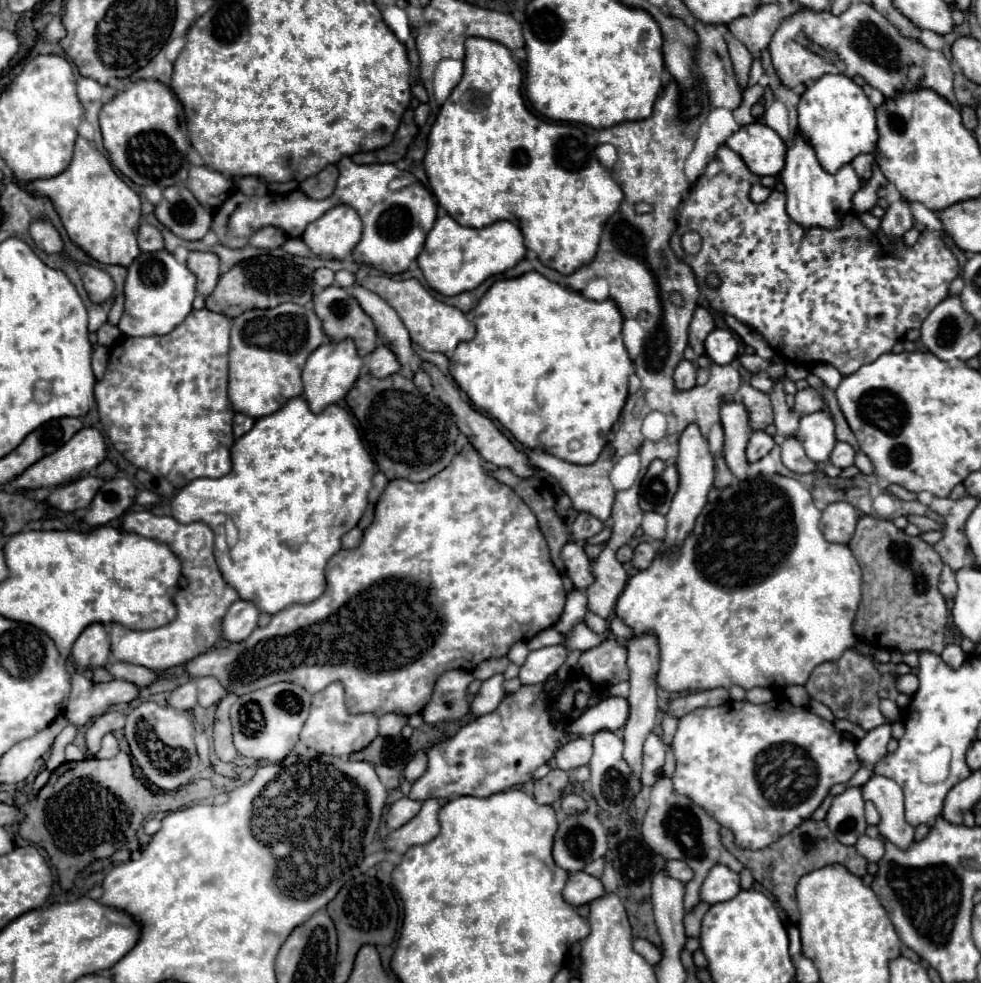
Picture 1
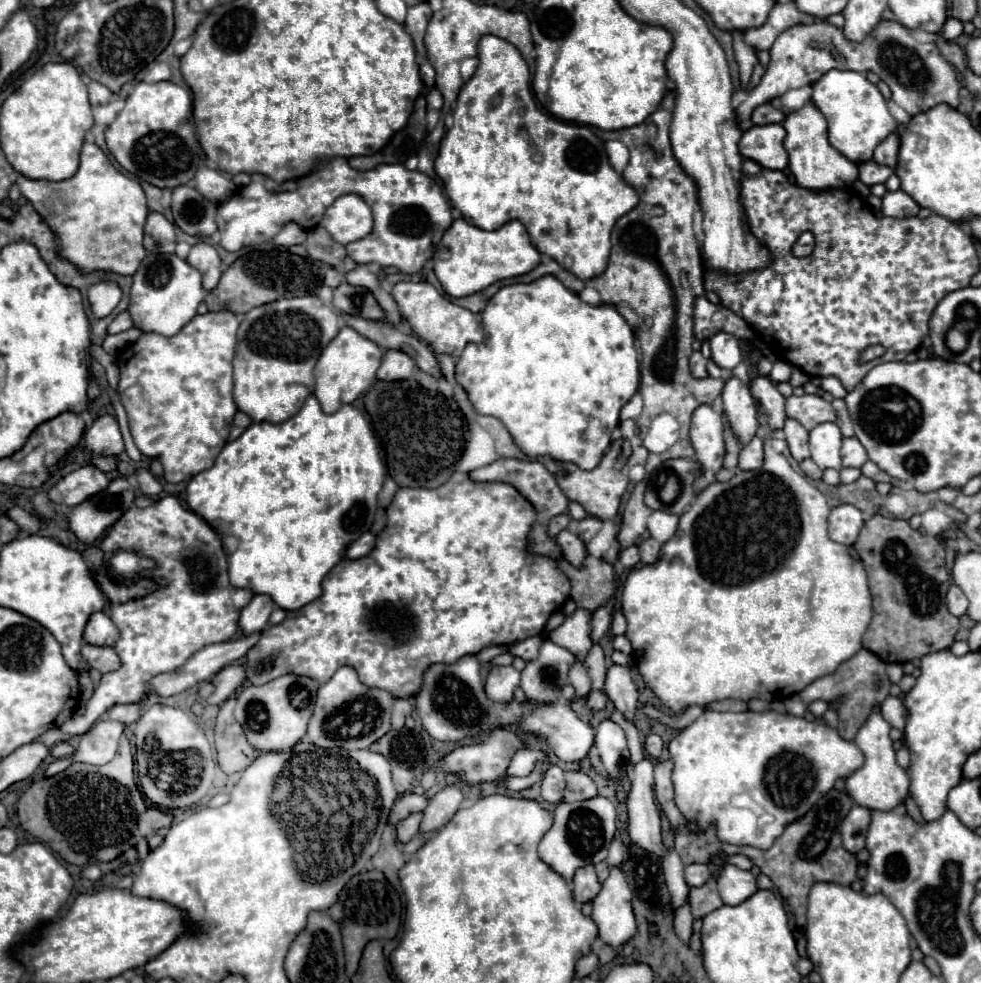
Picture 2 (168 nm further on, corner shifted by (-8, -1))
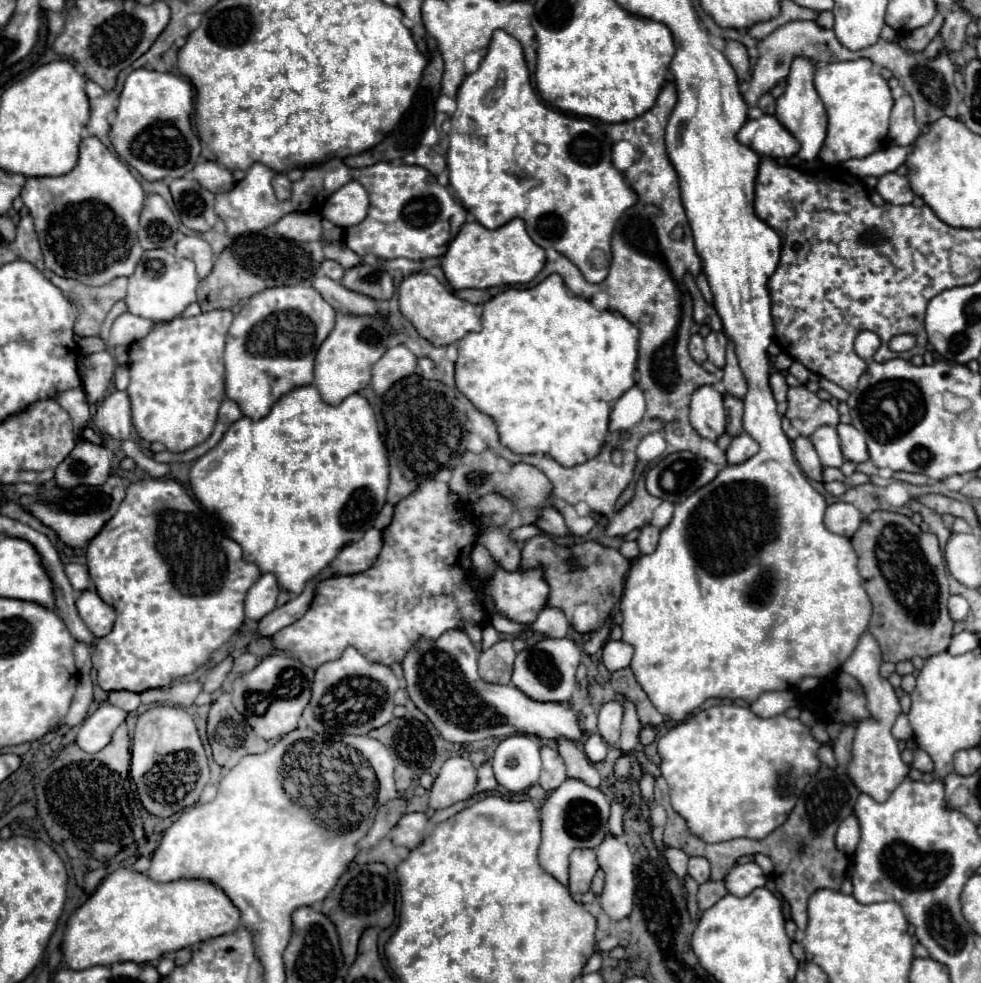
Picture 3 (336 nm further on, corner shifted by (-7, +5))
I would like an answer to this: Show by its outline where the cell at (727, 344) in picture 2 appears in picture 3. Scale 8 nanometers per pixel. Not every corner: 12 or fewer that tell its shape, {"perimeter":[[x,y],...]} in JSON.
{"perimeter":[[710,332],[704,338],[708,360],[722,368],[726,336]]}

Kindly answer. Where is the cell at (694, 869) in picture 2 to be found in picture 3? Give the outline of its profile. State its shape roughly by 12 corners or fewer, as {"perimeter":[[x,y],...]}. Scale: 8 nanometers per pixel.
{"perimeter":[[690,858],[688,874],[698,884],[710,880],[710,862]]}

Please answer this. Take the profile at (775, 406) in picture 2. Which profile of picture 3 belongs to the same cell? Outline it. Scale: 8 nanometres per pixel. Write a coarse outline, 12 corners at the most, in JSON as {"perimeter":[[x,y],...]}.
{"perimeter":[[782,372],[770,376],[778,414],[786,414],[788,384]]}

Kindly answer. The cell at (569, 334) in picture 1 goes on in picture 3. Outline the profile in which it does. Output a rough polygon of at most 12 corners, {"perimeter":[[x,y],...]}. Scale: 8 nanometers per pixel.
{"perimeter":[[558,274],[488,300],[458,390],[514,454],[598,456],[638,328]]}

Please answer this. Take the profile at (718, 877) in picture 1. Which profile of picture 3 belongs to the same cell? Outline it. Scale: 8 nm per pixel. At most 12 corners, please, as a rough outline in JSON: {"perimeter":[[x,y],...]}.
{"perimeter":[[756,862],[736,864],[726,876],[734,896],[748,896],[766,884]]}

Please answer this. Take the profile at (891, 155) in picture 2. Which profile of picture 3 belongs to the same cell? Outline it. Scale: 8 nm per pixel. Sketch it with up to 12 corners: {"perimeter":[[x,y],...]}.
{"perimeter":[[902,94],[890,116],[890,142],[908,146],[920,134],[914,104]]}

